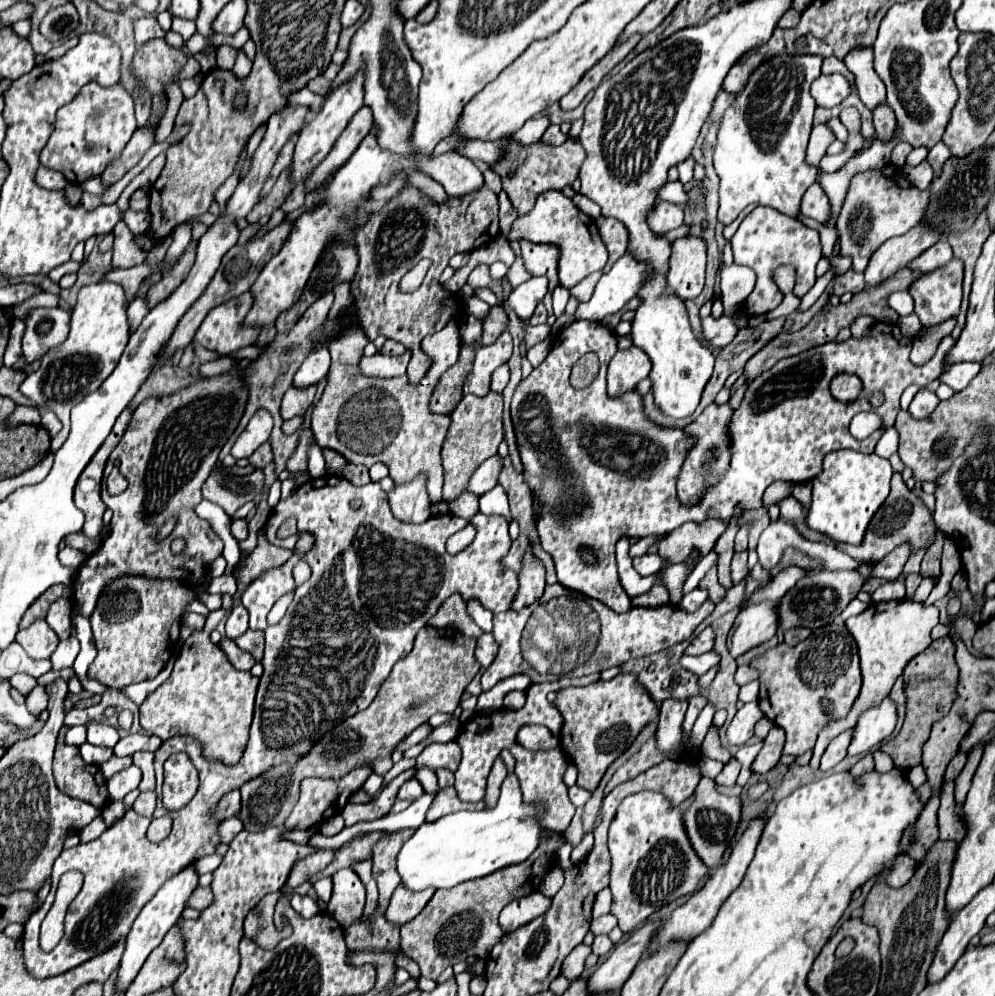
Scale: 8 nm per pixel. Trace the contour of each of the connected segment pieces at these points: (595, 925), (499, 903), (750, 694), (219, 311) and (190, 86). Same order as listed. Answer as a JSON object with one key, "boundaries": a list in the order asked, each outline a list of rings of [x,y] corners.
{"boundaries":[[[[608,913],[608,915],[600,917],[598,921],[592,921],[590,929],[594,931],[594,935],[600,935],[600,933],[610,933],[610,931],[616,927],[616,923],[618,923],[618,919],[616,919],[612,913]]],[[[548,833],[540,839],[540,845],[526,861],[502,867],[500,871],[494,871],[492,875],[480,879],[460,883],[448,891],[436,891],[430,903],[422,909],[422,913],[400,927],[402,951],[420,965],[422,977],[438,979],[438,975],[448,965],[456,965],[468,955],[488,957],[488,951],[492,949],[492,939],[498,941],[502,937],[498,925],[498,915],[502,907],[540,889],[542,879],[554,867],[558,849],[562,845],[562,835]]],[[[750,681],[748,685],[744,685],[740,689],[740,701],[748,703],[748,701],[758,701],[758,681]]],[[[244,293],[228,303],[214,307],[200,329],[194,335],[194,341],[208,350],[228,356],[242,347],[248,347],[256,341],[258,329],[248,329],[242,325],[244,315],[252,307],[252,295]]],[[[200,73],[196,77],[192,77],[192,79],[182,79],[180,87],[182,87],[182,93],[184,93],[186,99],[192,97],[198,91],[198,87],[200,87]]]]}

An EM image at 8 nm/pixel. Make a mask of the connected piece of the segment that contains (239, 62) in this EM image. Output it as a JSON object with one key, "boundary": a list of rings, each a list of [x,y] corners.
{"boundary":[[[238,49],[238,59],[236,59],[236,65],[234,65],[232,71],[236,71],[236,75],[244,77],[244,75],[248,75],[250,67],[252,67],[252,61],[250,61],[248,55],[244,53],[244,49]]]}

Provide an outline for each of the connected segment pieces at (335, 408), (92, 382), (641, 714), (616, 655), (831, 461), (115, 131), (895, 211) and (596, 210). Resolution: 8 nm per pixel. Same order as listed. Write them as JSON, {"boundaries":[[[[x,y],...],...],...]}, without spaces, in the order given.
{"boundaries":[[[[448,323],[440,333],[428,335],[422,349],[432,357],[428,375],[418,383],[410,385],[406,375],[400,379],[368,379],[356,373],[368,337],[360,325],[344,325],[342,331],[332,335],[328,351],[332,355],[332,367],[328,373],[328,385],[322,399],[316,403],[312,413],[312,431],[320,447],[340,451],[350,463],[362,463],[372,467],[382,461],[390,469],[390,477],[396,485],[412,483],[422,473],[426,475],[426,491],[430,501],[442,499],[442,461],[440,451],[446,439],[452,417],[430,411],[430,397],[436,389],[442,373],[458,361],[460,337],[456,323]]],[[[98,281],[90,287],[82,287],[78,301],[70,313],[70,333],[64,343],[52,347],[40,361],[40,367],[30,373],[20,391],[24,397],[34,401],[42,411],[52,411],[56,417],[70,427],[70,409],[104,383],[114,371],[126,343],[128,343],[128,321],[126,321],[126,299],[124,289],[118,283]]],[[[616,675],[610,681],[600,679],[586,687],[562,689],[562,691],[558,691],[558,699],[554,701],[554,705],[564,715],[564,727],[560,733],[562,751],[568,755],[568,759],[572,759],[578,765],[578,785],[586,787],[590,791],[594,791],[598,787],[606,769],[628,749],[628,745],[632,745],[632,741],[640,735],[640,731],[658,717],[656,703],[650,699],[650,695],[642,687],[636,685],[634,675]]],[[[588,599],[588,603],[596,609],[602,625],[602,635],[600,643],[594,651],[594,655],[588,659],[588,671],[590,673],[600,673],[608,667],[626,663],[632,657],[644,657],[656,651],[662,651],[670,645],[676,645],[684,639],[688,639],[694,629],[714,611],[714,603],[710,599],[704,601],[704,605],[696,613],[686,613],[678,605],[658,605],[658,607],[632,607],[626,613],[616,613],[608,605],[600,603],[598,599]]],[[[838,449],[828,453],[824,459],[824,471],[816,479],[812,479],[814,491],[808,513],[808,527],[826,533],[834,541],[844,541],[852,545],[860,543],[868,521],[890,493],[890,479],[890,461],[876,453],[864,455],[852,449]]],[[[88,83],[80,89],[72,103],[64,105],[56,117],[56,129],[48,147],[42,151],[42,165],[64,173],[70,183],[84,183],[88,177],[100,175],[114,159],[120,157],[122,149],[136,131],[134,101],[122,85],[102,87]]],[[[886,165],[880,171],[864,171],[850,181],[850,189],[842,211],[838,215],[836,229],[840,233],[842,255],[852,259],[852,271],[862,273],[872,257],[872,253],[890,237],[908,233],[914,225],[918,225],[920,215],[924,215],[924,207],[928,205],[928,191],[920,191],[910,185],[900,169],[894,165]]],[[[576,193],[576,195],[572,197],[572,201],[576,201],[576,205],[578,205],[588,217],[592,217],[592,219],[598,219],[598,217],[600,217],[600,207],[598,207],[594,201],[588,201],[584,195]]]]}

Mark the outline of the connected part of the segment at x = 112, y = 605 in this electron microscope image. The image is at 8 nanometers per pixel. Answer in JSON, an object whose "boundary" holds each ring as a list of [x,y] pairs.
{"boundary":[[[118,579],[104,591],[90,619],[98,655],[88,669],[88,677],[114,689],[154,679],[173,655],[172,645],[180,635],[182,613],[195,597],[190,587],[170,579]]]}

